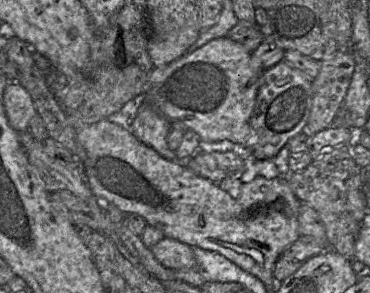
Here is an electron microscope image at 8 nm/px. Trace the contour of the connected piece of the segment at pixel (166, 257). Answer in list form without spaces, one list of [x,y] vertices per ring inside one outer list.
[[[165,237],[152,248],[154,257],[167,269],[177,271],[196,268],[192,247],[172,238]]]

